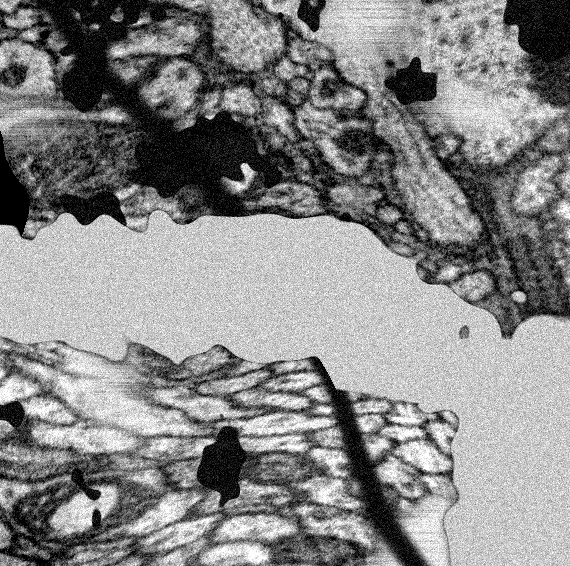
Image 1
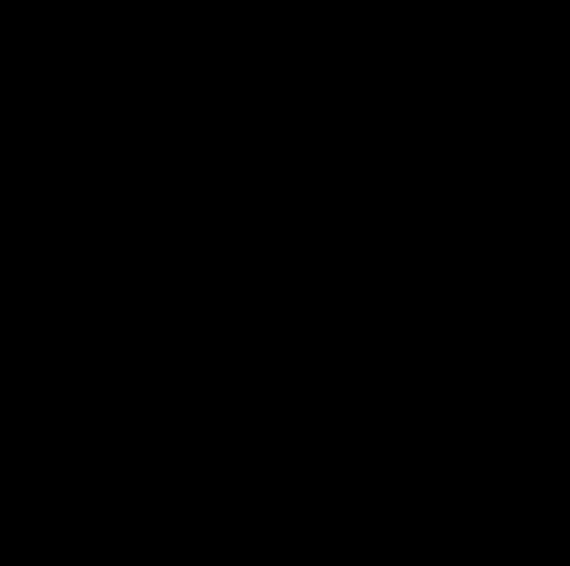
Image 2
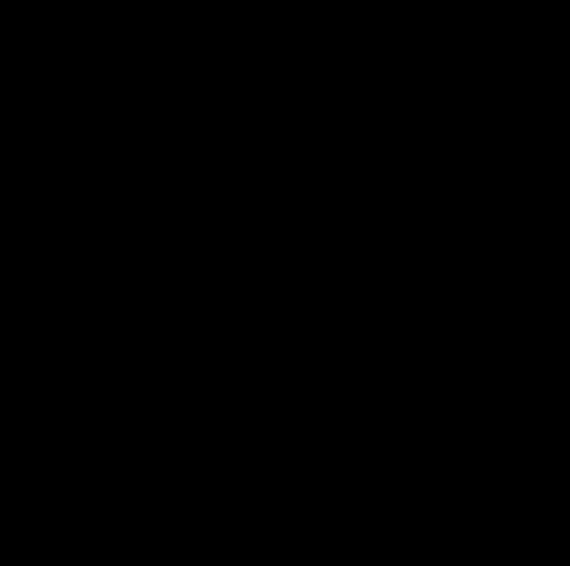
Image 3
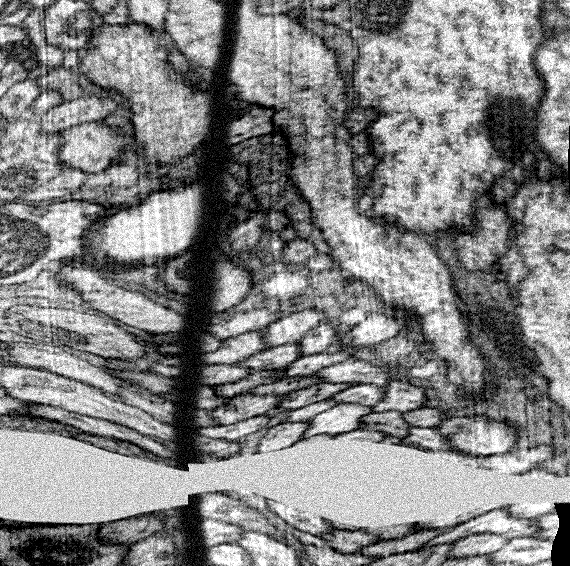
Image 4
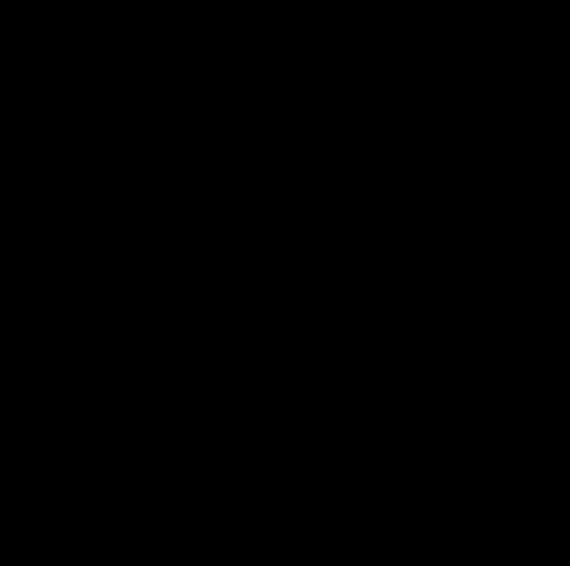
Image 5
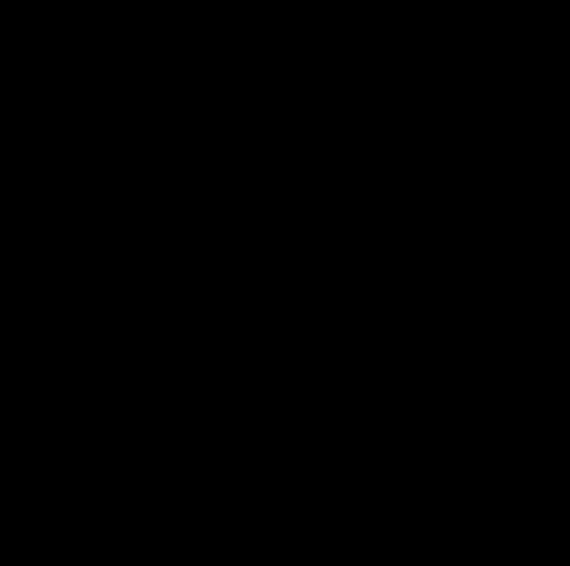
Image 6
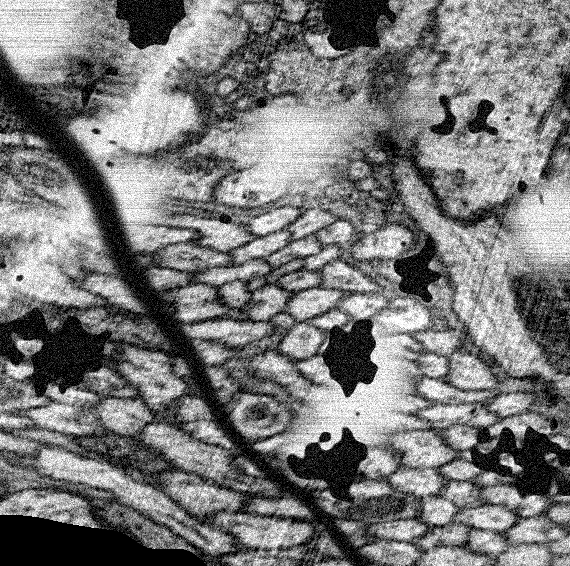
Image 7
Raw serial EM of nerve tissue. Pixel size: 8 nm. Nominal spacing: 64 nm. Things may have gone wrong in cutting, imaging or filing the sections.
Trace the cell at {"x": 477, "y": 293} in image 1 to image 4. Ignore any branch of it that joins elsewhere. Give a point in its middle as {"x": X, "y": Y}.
{"x": 376, "y": 330}

